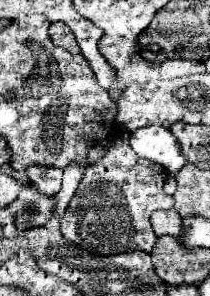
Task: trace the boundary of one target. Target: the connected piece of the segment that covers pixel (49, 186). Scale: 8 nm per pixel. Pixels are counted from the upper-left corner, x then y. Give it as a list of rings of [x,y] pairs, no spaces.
[[[29,167],[27,171],[27,177],[29,177],[29,183],[43,195],[57,195],[57,191],[61,189],[61,175],[63,171],[61,169],[55,169],[55,167]]]

